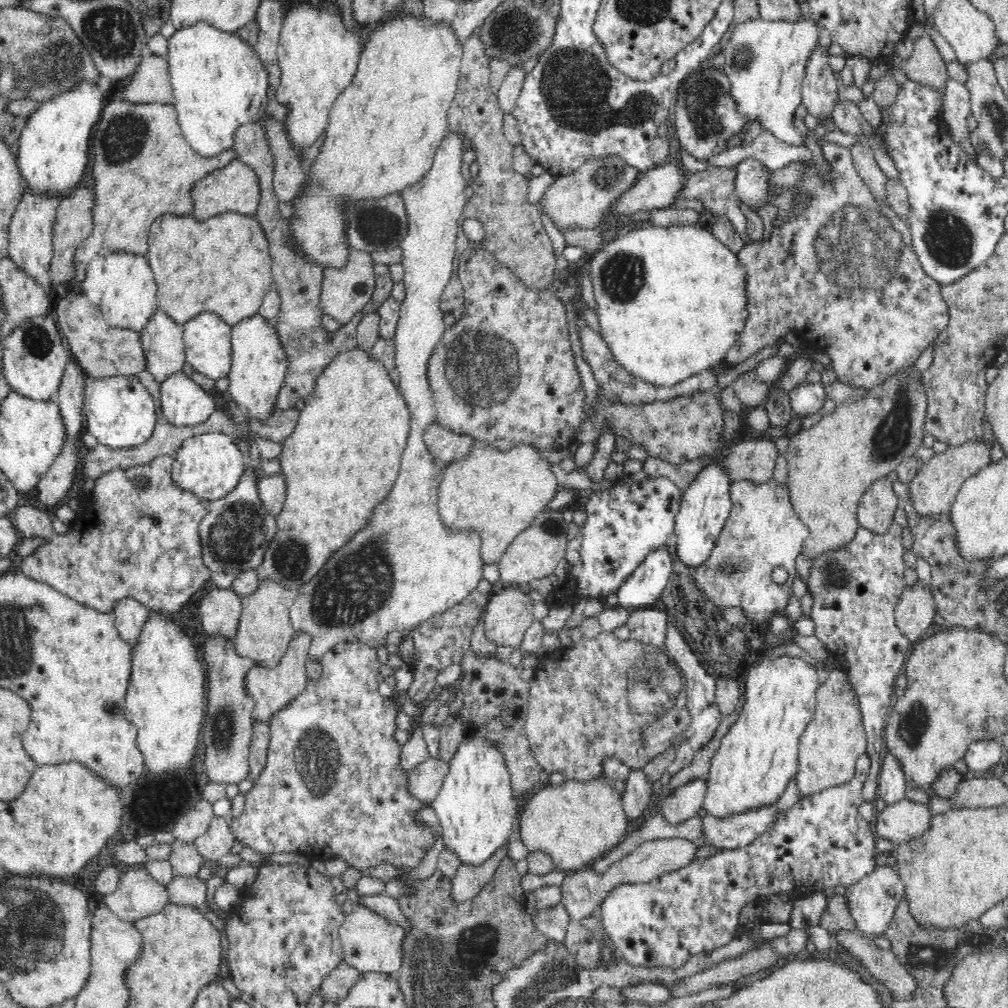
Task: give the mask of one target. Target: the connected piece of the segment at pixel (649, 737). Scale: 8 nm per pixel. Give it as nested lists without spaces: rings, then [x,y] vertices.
[[[605,632],[604,636],[611,636],[610,648],[606,652],[606,644],[602,644],[598,638],[592,640],[580,640],[574,648],[564,650],[558,648],[555,650],[548,650],[544,655],[539,657],[539,663],[535,668],[534,679],[531,683],[531,691],[529,694],[529,711],[527,714],[527,721],[525,732],[529,740],[531,751],[535,754],[539,765],[545,769],[549,774],[553,771],[561,772],[564,778],[574,778],[576,780],[586,780],[594,778],[594,776],[602,775],[602,767],[600,762],[604,758],[604,754],[611,754],[630,767],[643,767],[648,760],[658,754],[662,754],[664,750],[671,748],[671,743],[674,742],[676,736],[682,736],[683,730],[690,723],[690,713],[686,708],[686,691],[683,689],[683,675],[680,673],[678,666],[675,666],[674,661],[667,656],[663,648],[648,644],[647,642],[640,642],[636,640],[622,640],[612,636],[611,632]]]

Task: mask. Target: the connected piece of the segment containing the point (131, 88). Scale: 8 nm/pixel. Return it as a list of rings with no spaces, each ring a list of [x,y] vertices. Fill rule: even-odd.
[[[145,51],[128,86],[124,88],[123,98],[132,102],[170,102],[174,100],[167,58],[160,54]]]

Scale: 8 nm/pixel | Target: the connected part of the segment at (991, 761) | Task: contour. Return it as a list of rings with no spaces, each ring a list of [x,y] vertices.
[[[978,739],[971,742],[964,752],[964,762],[967,770],[972,772],[985,772],[1000,760],[1002,744],[998,740]]]

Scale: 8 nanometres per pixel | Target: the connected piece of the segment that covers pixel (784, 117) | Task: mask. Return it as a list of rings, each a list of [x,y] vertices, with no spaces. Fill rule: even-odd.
[[[801,14],[794,18],[746,18],[734,29],[733,37],[723,50],[726,56],[723,72],[727,74],[733,88],[734,98],[738,103],[738,112],[747,114],[751,120],[761,116],[763,129],[771,130],[774,136],[790,146],[802,146],[803,138],[794,127],[792,121],[795,110],[801,104],[801,86],[806,74],[808,61],[812,60],[814,52],[820,50],[820,25],[813,15]]]

